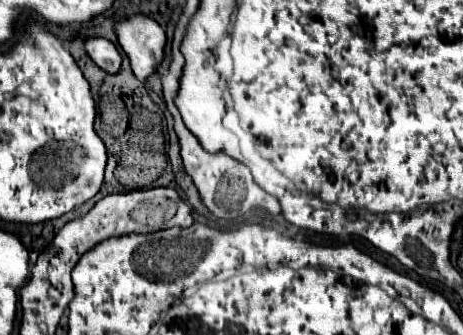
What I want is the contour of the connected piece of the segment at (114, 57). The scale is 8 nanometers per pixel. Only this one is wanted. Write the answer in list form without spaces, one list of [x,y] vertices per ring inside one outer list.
[[[87,37],[85,39],[85,53],[91,61],[107,73],[117,73],[121,67],[121,55],[109,39],[103,37]]]

